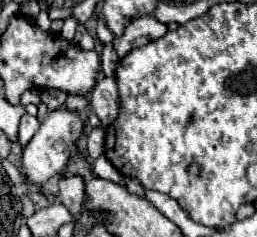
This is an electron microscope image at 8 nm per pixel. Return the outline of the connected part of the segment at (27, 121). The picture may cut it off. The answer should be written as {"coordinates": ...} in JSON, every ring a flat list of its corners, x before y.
{"coordinates":[[31,115,21,117,21,125,19,125,19,143,21,143,21,147,25,147,31,141,31,137,37,133,39,125,41,123,37,121,37,117,31,117]]}

